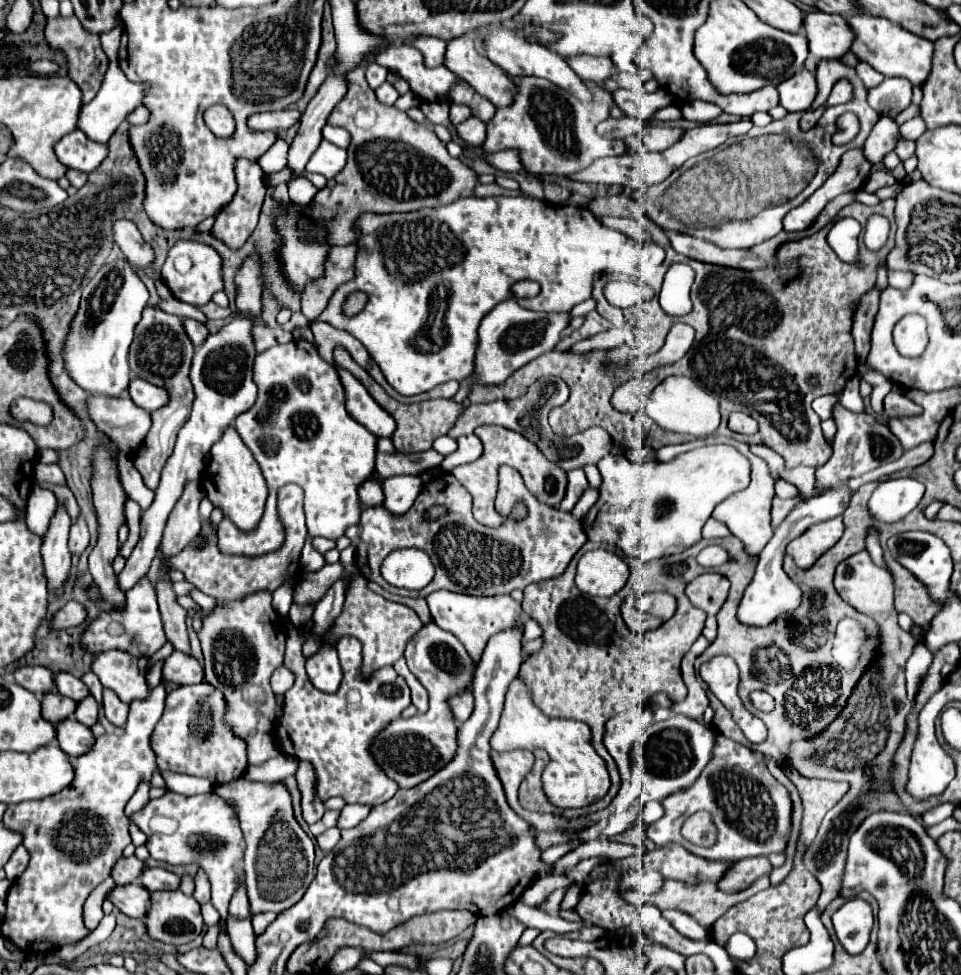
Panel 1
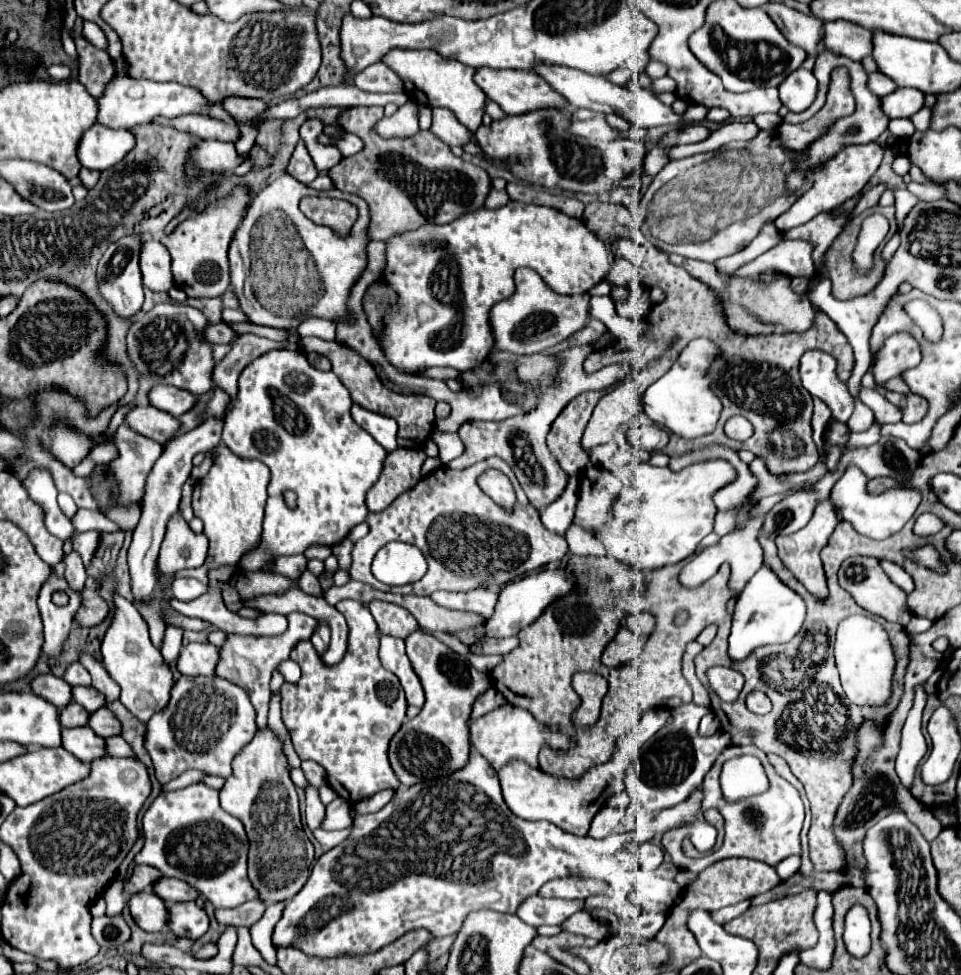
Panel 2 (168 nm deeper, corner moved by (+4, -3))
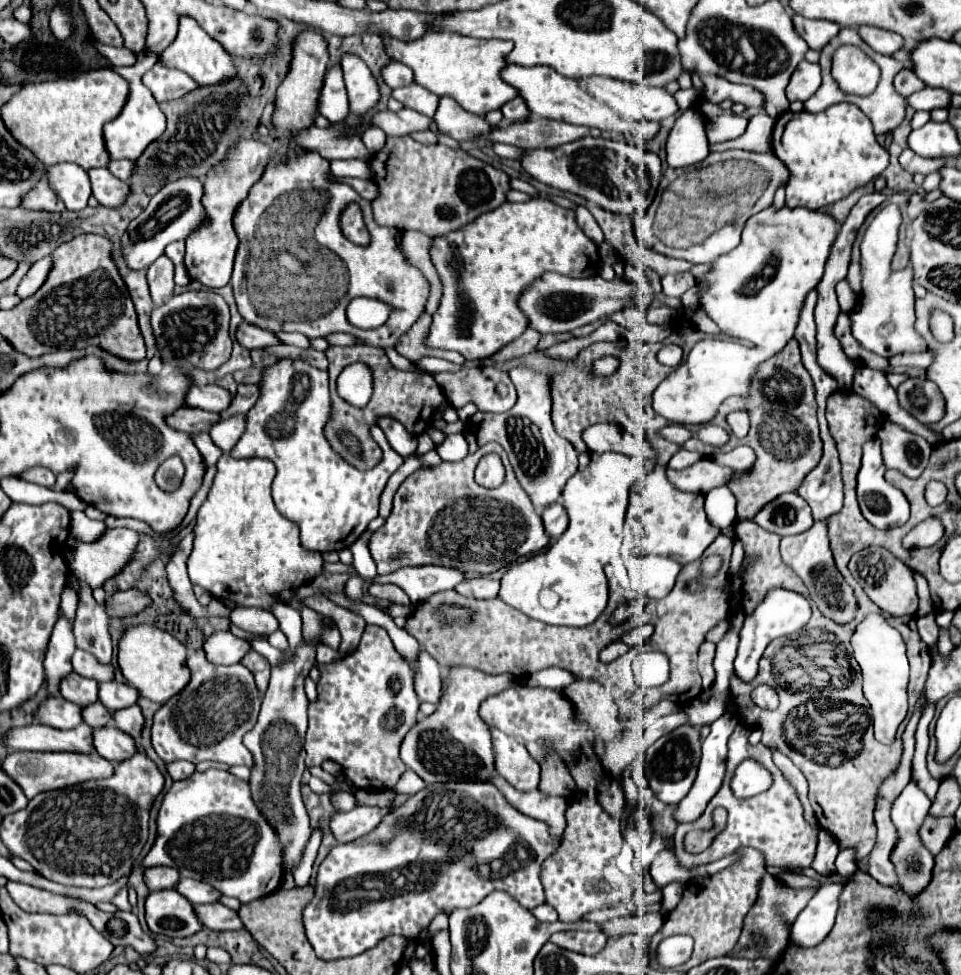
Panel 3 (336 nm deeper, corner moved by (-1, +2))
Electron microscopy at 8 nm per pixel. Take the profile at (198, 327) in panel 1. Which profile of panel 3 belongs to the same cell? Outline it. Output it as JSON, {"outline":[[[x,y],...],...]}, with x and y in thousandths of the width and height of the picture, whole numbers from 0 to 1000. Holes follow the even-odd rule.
{"outline":[[[252,329],[252,331],[248,333],[248,337],[246,337],[246,348],[248,348],[248,352],[250,352],[252,356],[256,356],[256,358],[273,358],[273,356],[281,356],[281,354],[291,352],[291,350],[285,346],[285,342],[275,339],[275,337],[271,337],[271,335],[266,335],[266,333],[260,333],[260,331],[256,331],[256,329]]]}

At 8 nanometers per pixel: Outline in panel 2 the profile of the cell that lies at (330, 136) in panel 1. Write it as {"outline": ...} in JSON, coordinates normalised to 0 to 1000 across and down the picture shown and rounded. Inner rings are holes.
{"outline":[[[357,137],[351,148],[349,148],[357,160],[367,160],[371,158],[374,154],[378,154],[378,148],[376,148],[376,142],[371,142],[369,137]]]}

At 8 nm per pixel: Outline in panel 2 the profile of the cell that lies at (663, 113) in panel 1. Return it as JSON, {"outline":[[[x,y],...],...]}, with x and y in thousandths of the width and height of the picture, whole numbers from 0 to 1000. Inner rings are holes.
{"outline":[[[559,68],[557,74],[567,80],[584,98],[590,101],[592,107],[596,107],[596,111],[611,111],[617,115],[625,115],[625,117],[644,117],[650,123],[655,123],[659,129],[665,131],[680,131],[680,129],[690,129],[690,127],[709,127],[714,124],[730,124],[735,120],[737,111],[729,107],[718,107],[713,117],[708,118],[700,115],[698,109],[690,107],[680,92],[671,92],[671,107],[667,103],[661,101],[661,96],[650,90],[650,88],[642,88],[638,84],[634,84],[630,78],[619,78],[619,76],[605,76],[605,72],[592,72],[588,68]]]}

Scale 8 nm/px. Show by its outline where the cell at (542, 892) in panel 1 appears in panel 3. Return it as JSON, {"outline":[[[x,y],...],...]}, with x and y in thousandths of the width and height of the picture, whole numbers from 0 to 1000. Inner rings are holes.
{"outline":[[[570,926],[560,928],[560,930],[554,934],[554,938],[556,938],[560,945],[581,945],[581,936],[579,936],[579,932],[572,930]]]}

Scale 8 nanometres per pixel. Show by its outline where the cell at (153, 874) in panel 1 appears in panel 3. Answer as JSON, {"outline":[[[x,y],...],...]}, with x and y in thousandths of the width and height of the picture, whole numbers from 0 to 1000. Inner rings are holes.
{"outline":[[[187,899],[185,908],[183,908],[183,914],[187,918],[191,918],[200,928],[204,928],[204,926],[223,926],[229,920],[229,916],[223,910],[214,908],[212,904],[194,902],[194,899]]]}

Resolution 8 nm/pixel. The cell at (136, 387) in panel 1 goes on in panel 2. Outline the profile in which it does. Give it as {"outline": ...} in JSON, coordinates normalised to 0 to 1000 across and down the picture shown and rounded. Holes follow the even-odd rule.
{"outline":[[[168,394],[159,396],[159,400],[155,402],[155,410],[161,418],[172,421],[184,429],[201,421],[205,414],[205,406],[199,404],[197,400],[188,400],[182,396],[168,396]]]}

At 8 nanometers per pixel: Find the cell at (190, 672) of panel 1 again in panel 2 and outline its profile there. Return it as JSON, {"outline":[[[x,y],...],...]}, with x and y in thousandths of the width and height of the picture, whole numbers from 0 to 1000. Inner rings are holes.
{"outline":[[[197,661],[188,667],[184,687],[197,693],[224,693],[224,683],[228,679],[228,665],[213,661]]]}

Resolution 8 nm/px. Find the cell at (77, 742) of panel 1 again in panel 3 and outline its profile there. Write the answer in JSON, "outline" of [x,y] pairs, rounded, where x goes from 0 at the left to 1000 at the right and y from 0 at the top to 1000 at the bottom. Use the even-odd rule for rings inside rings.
{"outline":[[[114,744],[98,748],[96,764],[104,776],[108,776],[117,783],[127,781],[142,772],[142,760],[137,756],[131,756],[131,752],[123,750]]]}

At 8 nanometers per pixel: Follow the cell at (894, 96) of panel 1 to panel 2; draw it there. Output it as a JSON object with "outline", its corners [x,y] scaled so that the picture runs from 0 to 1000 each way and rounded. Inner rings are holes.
{"outline":[[[935,90],[917,103],[917,111],[925,121],[946,121],[963,107],[963,96],[954,90]]]}

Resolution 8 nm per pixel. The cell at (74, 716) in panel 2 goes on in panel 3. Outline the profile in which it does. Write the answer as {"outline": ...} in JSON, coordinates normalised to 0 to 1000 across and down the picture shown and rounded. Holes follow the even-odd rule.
{"outline":[[[96,721],[96,723],[89,723],[85,725],[85,739],[94,746],[108,746],[108,744],[114,744],[117,742],[117,731],[106,723],[106,721]]]}

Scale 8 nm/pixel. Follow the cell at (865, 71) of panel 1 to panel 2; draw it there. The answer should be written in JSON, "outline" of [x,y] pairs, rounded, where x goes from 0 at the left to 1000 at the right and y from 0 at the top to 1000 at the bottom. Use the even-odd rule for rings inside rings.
{"outline":[[[911,74],[911,76],[904,76],[904,90],[913,96],[915,99],[921,99],[923,96],[927,96],[931,90],[935,90],[925,78],[917,76],[917,74]]]}

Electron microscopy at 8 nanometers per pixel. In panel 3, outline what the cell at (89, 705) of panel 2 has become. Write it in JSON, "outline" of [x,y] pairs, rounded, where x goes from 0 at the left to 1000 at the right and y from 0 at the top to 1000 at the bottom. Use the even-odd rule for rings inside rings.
{"outline":[[[112,698],[112,701],[102,703],[102,717],[110,727],[121,729],[121,727],[129,727],[129,725],[139,723],[144,717],[144,709],[129,703],[129,701]]]}

